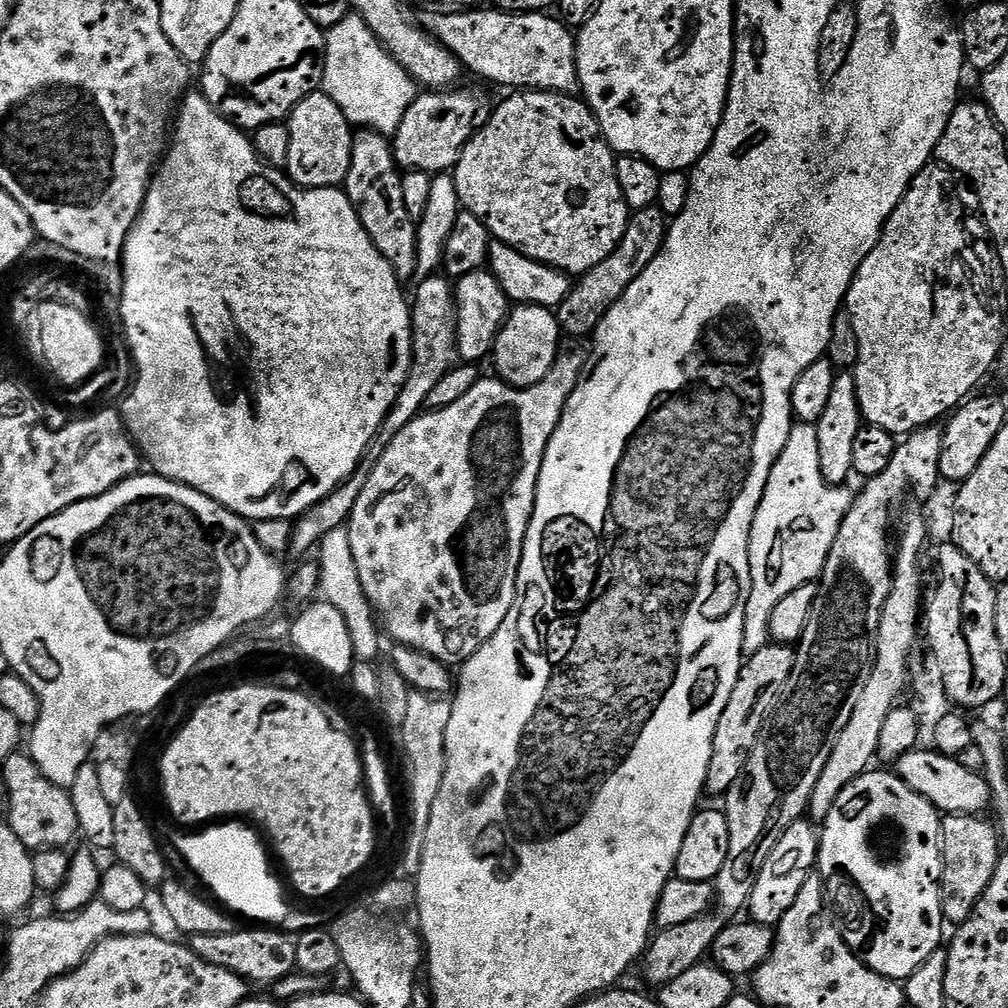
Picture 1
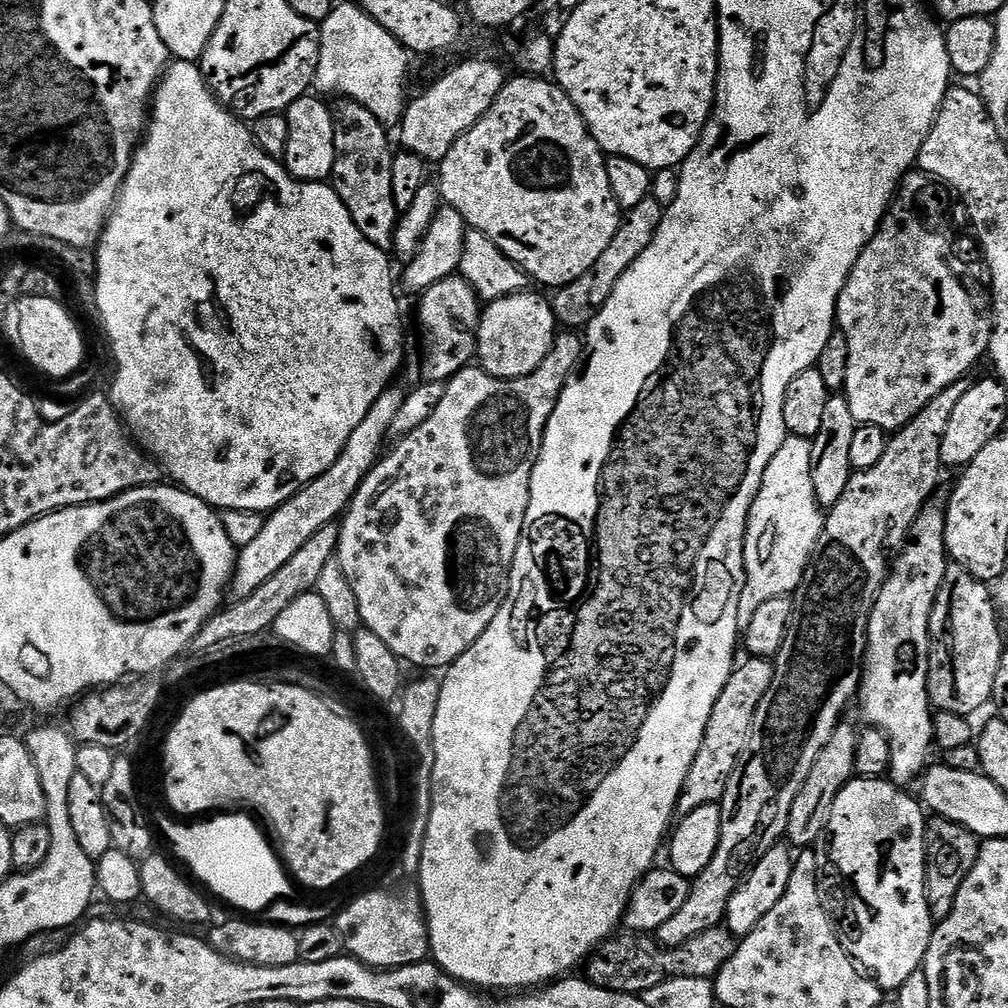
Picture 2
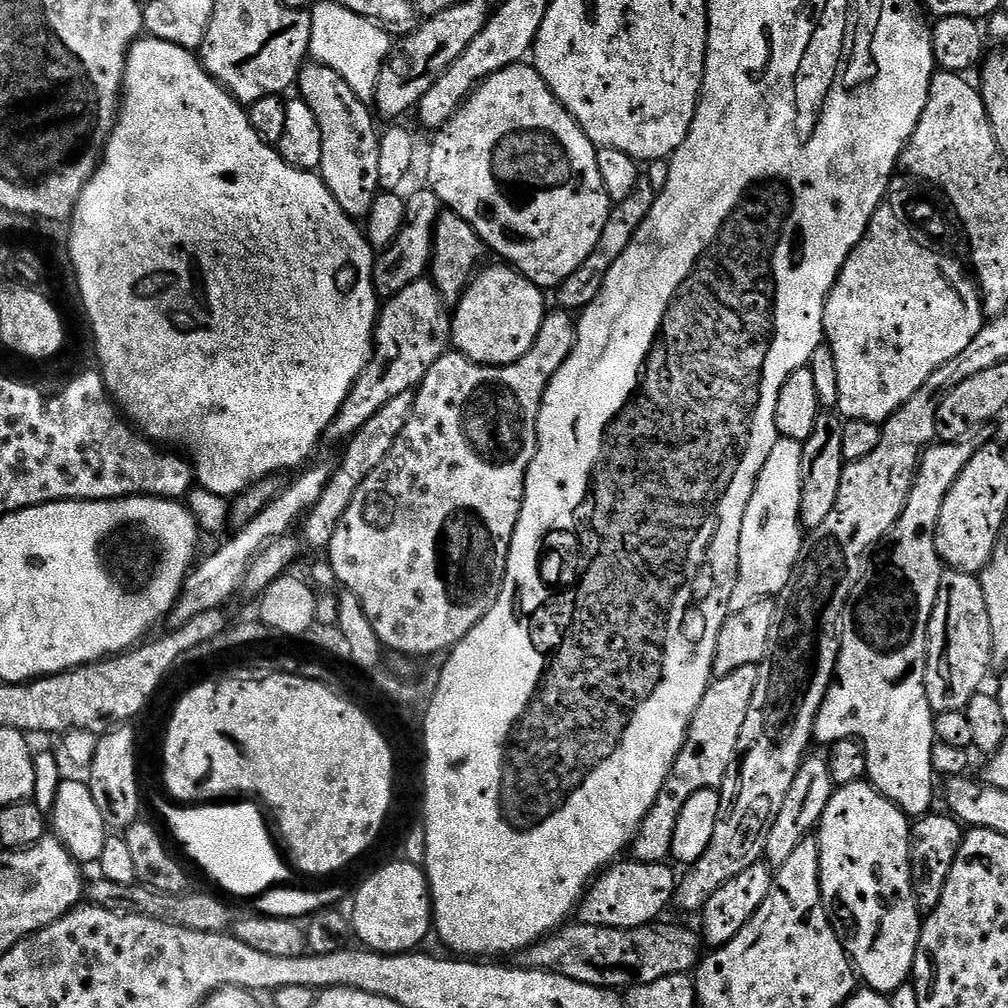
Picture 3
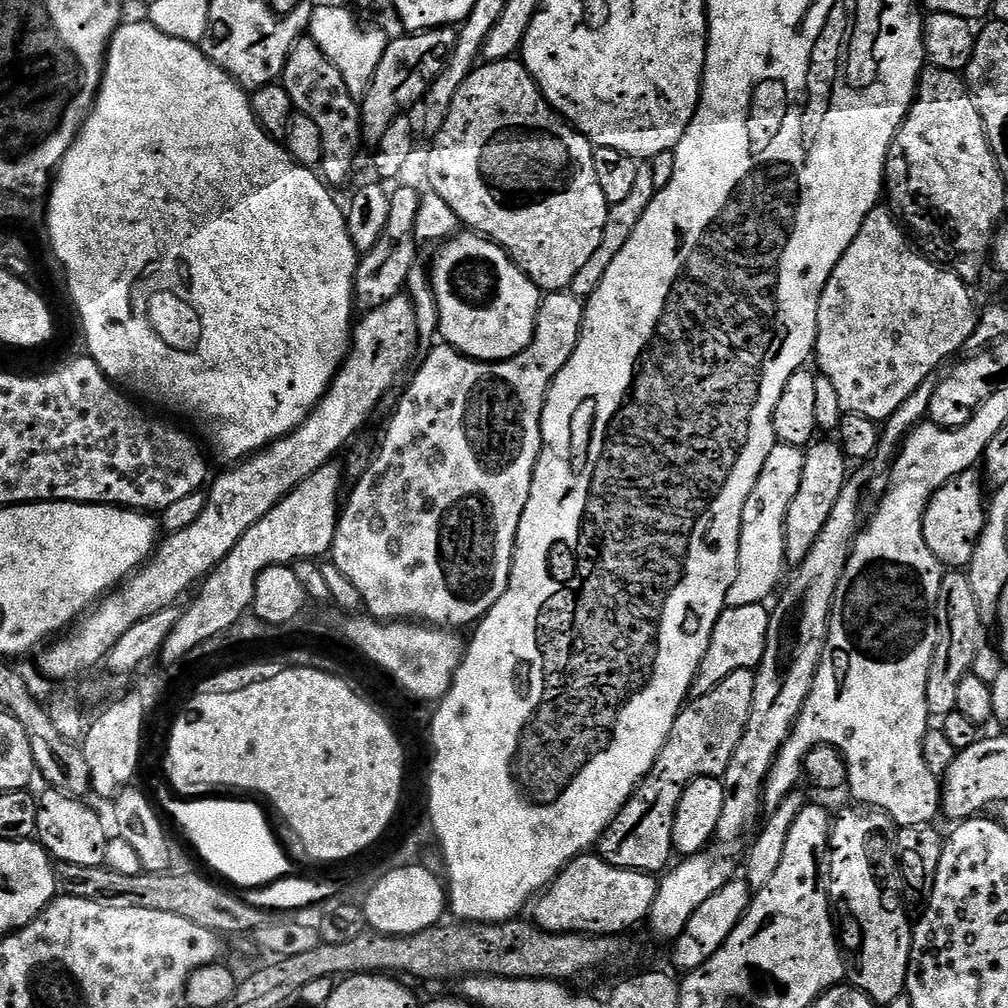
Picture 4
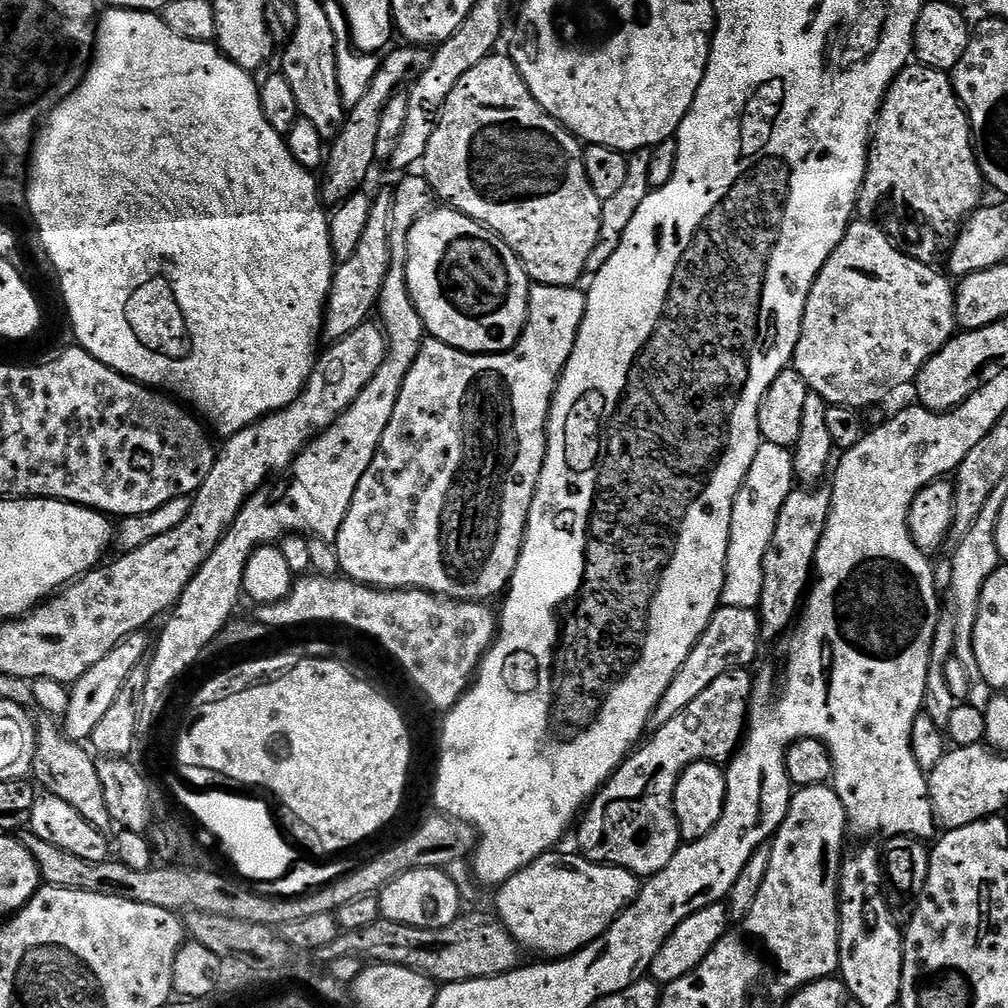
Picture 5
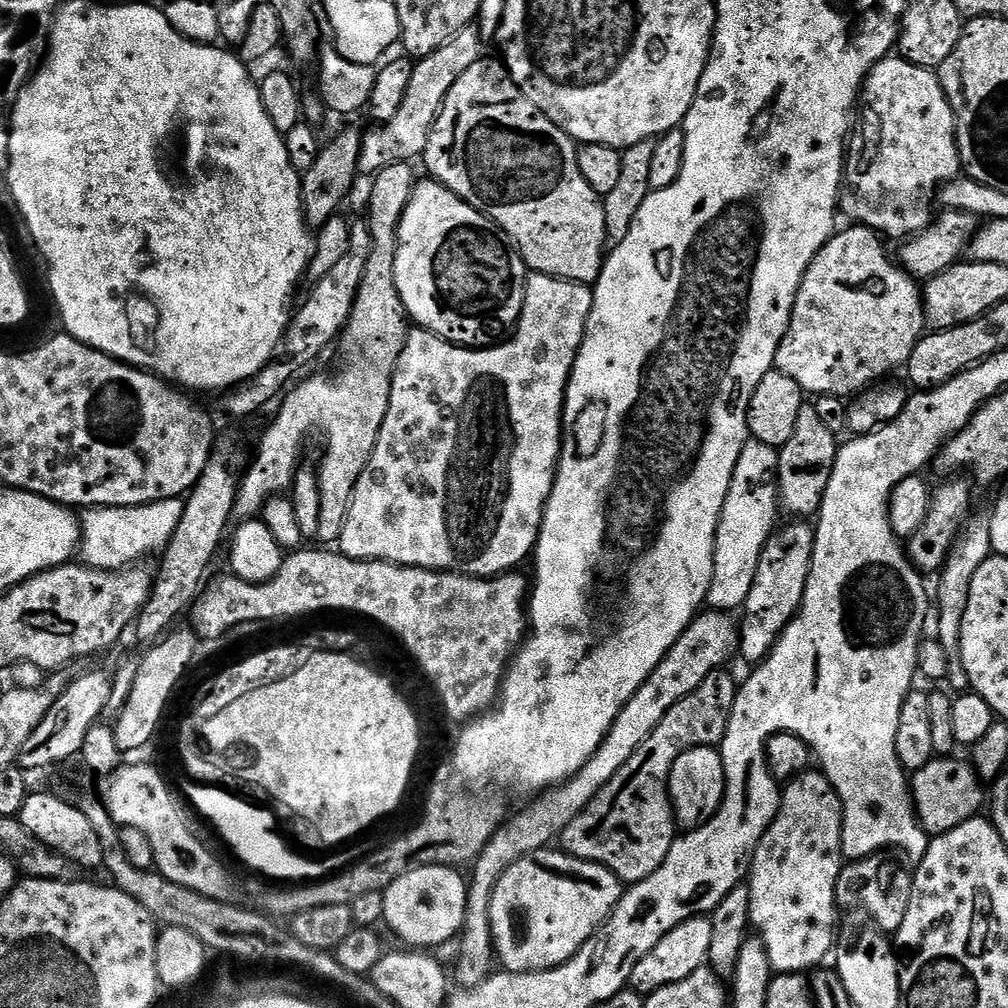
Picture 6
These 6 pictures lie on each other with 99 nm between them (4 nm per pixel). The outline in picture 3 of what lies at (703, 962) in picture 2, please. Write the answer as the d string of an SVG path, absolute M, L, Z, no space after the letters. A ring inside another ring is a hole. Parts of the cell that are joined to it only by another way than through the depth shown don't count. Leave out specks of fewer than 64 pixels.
M665 922L643 924L637 928L572 923L525 948L519 953L519 963L526 968L565 976L586 986L627 990L637 984L658 982L658 978L691 973L702 959L702 936L695 927L683 928L680 924Z

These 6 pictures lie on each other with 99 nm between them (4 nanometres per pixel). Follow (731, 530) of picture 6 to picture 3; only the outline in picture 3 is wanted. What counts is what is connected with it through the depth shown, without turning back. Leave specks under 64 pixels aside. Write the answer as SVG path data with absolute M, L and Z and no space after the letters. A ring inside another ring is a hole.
M777 439L770 450L770 458L766 458L766 466L756 480L756 489L746 506L746 516L742 518L742 538L738 542L738 578L734 594L730 598L729 613L746 610L746 606L756 604L759 600L779 597L781 590L790 582L796 568L796 559L800 557L800 549L804 547L805 533L798 527L795 519L792 521L784 516L760 515L764 512L764 496L781 496L788 503L792 514L799 513L803 477L803 443L798 440Z

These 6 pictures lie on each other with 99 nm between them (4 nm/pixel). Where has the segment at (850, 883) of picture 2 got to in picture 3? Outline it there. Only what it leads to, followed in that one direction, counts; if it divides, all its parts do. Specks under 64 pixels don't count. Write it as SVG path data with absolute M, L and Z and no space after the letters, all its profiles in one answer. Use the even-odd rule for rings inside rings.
M857 782L844 787L837 787L832 793L830 802L822 814L818 825L818 839L820 841L820 896L824 899L824 909L828 912L828 919L832 921L832 927L840 938L848 959L852 961L859 979L867 987L873 988L876 992L891 994L898 990L898 986L909 983L916 947L920 944L920 930L922 927L922 913L916 906L916 896L912 893L912 824L910 818L894 802L886 799L882 793L876 791L867 782Z

